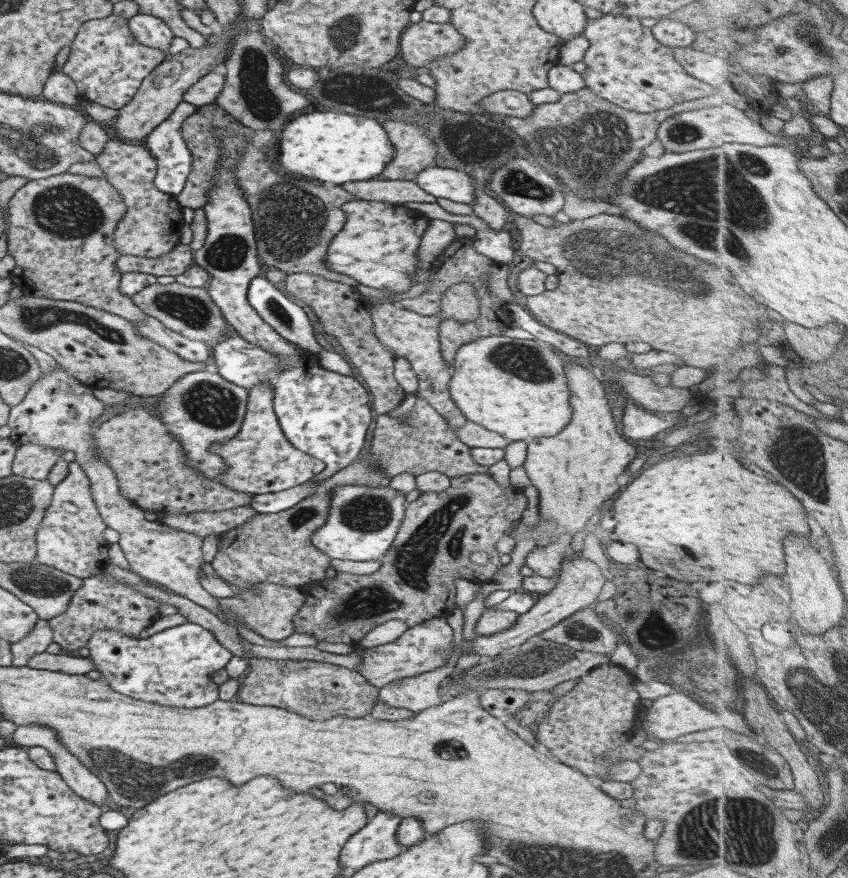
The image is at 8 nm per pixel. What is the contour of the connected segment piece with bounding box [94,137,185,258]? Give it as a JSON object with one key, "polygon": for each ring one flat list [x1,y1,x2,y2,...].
{"polygon":[[109,138,94,161,103,171,105,180,115,187,125,204,125,214,117,221,113,231,113,244,120,254,159,258,167,254,180,240,180,228,184,225,180,207,174,196,165,194,154,185,156,160,140,144,123,144]]}

